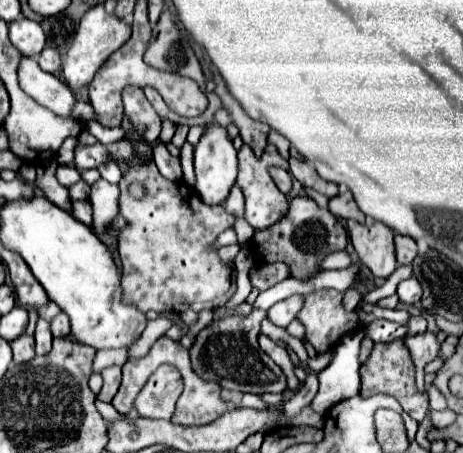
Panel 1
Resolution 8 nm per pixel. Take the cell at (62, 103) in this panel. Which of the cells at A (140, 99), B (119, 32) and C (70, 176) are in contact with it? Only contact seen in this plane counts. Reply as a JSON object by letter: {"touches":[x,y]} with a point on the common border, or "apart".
{"A":"apart","B":{"touches":[66,82]},"C":"apart"}

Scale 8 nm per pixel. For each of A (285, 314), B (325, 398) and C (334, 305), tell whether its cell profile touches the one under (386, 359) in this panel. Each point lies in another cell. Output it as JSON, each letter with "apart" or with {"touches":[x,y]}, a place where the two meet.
{"A":"apart","B":{"touches":[360,379]},"C":"apart"}

